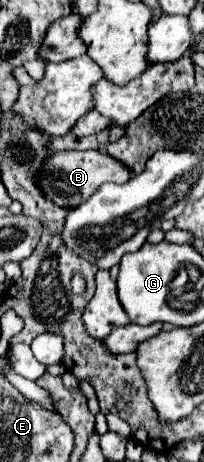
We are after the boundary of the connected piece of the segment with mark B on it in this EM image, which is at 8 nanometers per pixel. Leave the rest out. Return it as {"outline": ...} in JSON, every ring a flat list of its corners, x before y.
{"outline":[[64,150,50,154,46,158,46,164,38,174,38,186,42,188,42,194,54,204,62,208,76,208,82,202,86,202,104,182,124,184,130,178,130,174,132,172,122,162,110,160,110,156,104,150,84,150,84,152]]}

